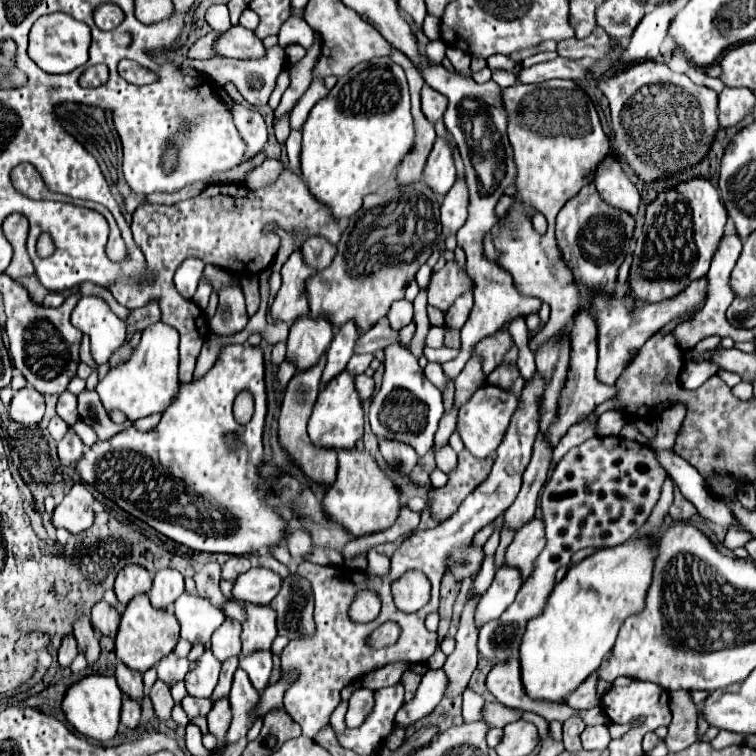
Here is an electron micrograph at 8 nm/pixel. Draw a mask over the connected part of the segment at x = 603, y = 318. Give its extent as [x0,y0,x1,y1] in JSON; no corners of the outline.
[591,278,707,384]

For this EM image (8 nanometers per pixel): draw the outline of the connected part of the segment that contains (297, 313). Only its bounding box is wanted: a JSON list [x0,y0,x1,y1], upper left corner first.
[269,252,313,326]

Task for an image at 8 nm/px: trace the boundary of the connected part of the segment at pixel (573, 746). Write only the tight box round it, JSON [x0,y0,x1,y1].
[563,716,585,752]

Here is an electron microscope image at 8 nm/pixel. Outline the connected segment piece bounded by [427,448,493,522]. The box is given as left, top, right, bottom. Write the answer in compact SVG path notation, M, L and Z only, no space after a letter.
M469 450L459 452L457 468L449 472L449 480L443 488L433 488L429 492L429 512L437 522L445 522L457 506L487 478L493 466L493 456L479 460L471 456Z

